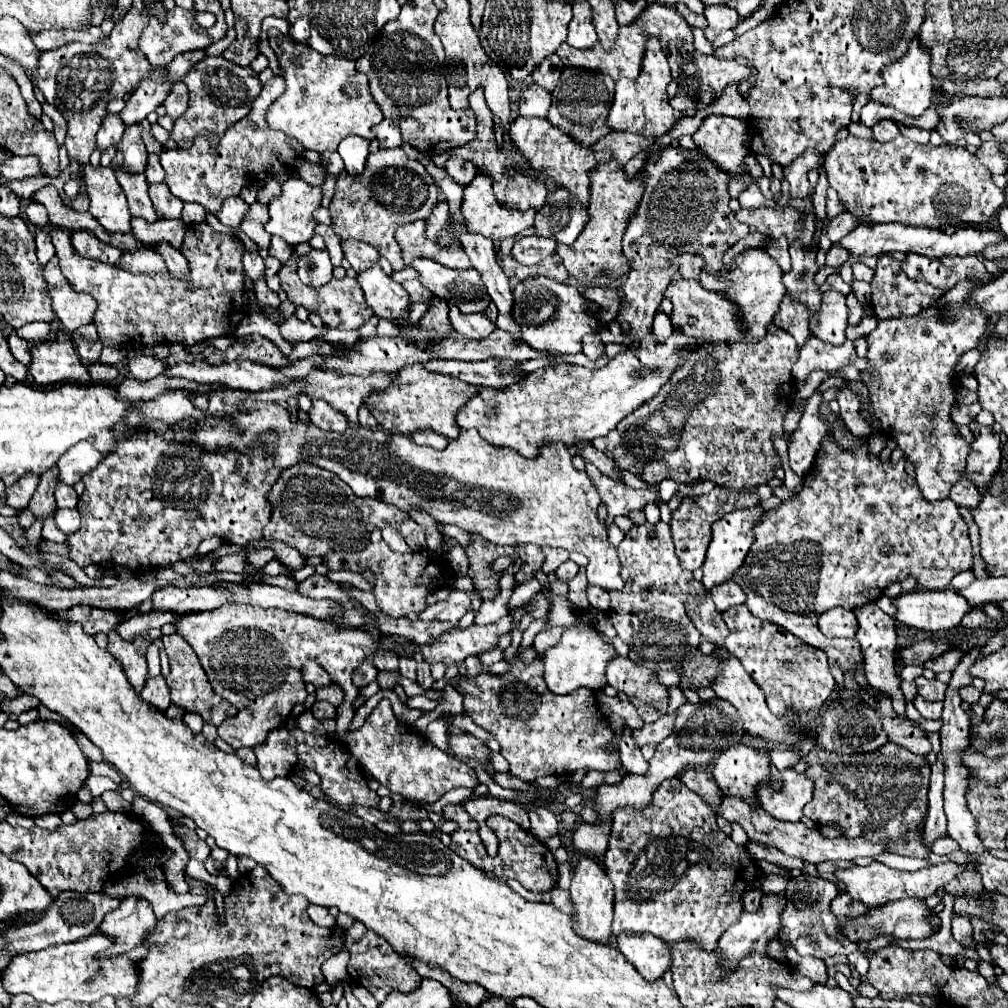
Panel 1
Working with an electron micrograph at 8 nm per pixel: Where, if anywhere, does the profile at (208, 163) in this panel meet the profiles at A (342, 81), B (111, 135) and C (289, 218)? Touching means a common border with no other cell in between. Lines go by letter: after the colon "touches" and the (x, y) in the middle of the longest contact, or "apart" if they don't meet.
A: touches (279, 130)
B: apart
C: touches (289, 177)

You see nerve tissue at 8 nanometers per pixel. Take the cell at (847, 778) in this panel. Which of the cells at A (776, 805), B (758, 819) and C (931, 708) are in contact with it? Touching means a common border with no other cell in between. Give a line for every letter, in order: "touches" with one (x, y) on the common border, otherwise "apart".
A: touches (812, 793)
B: touches (869, 839)
C: apart

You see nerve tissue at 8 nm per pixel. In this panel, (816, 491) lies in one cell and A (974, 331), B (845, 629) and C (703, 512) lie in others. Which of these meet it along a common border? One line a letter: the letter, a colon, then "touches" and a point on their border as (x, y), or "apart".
A: touches (923, 496)
B: touches (821, 630)
C: apart

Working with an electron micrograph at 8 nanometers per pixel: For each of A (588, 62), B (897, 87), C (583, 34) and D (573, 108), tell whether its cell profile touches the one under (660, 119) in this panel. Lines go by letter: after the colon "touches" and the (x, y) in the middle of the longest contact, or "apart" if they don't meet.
A: touches (640, 69)
B: apart
C: apart
D: touches (609, 108)

